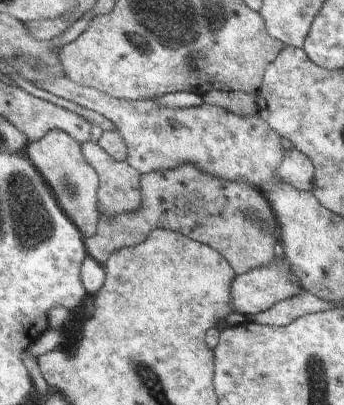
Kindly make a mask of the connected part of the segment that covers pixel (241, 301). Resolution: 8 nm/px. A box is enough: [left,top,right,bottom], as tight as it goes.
[231,257,304,314]

